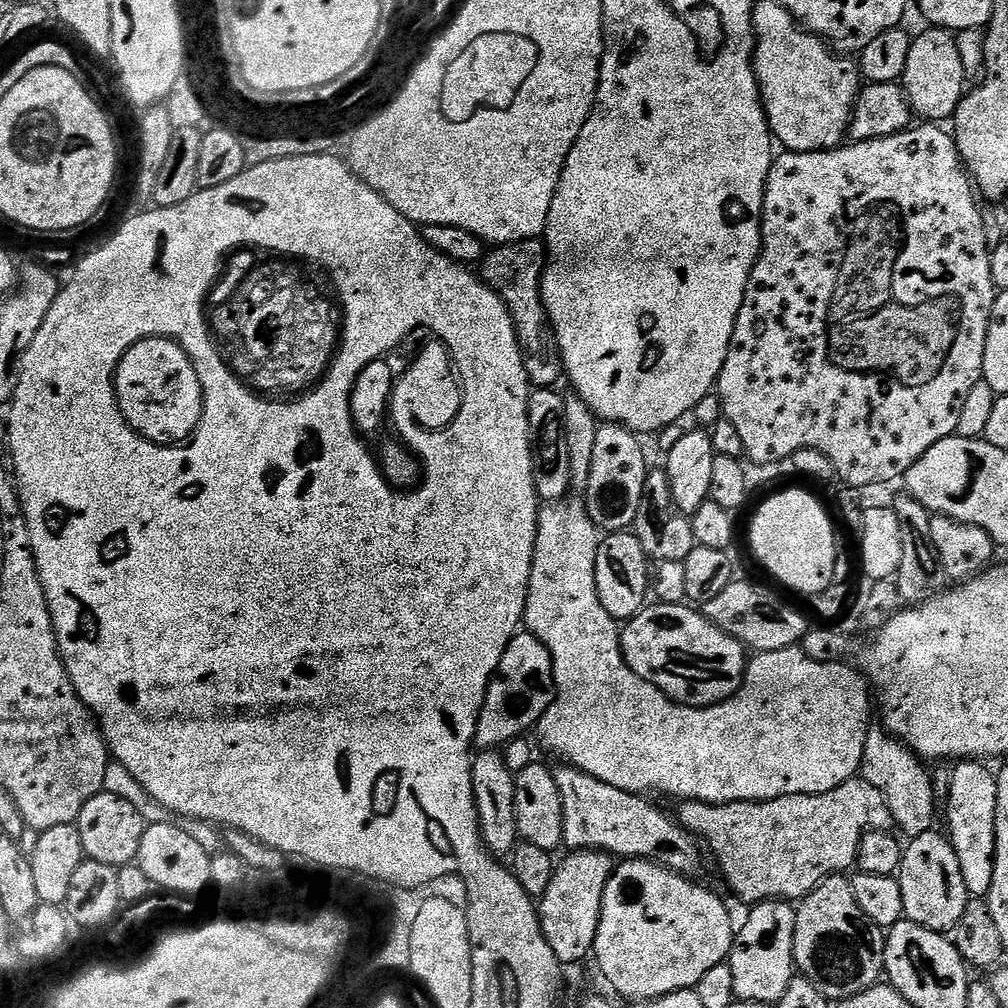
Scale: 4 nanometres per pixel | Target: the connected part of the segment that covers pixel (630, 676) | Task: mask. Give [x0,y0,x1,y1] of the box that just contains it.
[523,498,870,804]

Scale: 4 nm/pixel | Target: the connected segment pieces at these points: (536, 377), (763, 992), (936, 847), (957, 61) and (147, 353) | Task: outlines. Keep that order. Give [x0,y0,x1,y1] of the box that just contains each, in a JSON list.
[[478,238,564,389],[727,900,796,1005],[898,830,970,934],[902,27,966,122],[116,336,204,446]]

